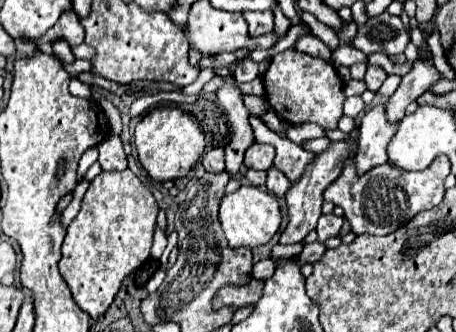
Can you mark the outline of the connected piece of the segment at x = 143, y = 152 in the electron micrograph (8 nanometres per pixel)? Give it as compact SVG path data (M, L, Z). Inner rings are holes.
M156 107L142 117L134 131L138 161L156 181L168 181L188 175L204 151L204 133L180 107Z

